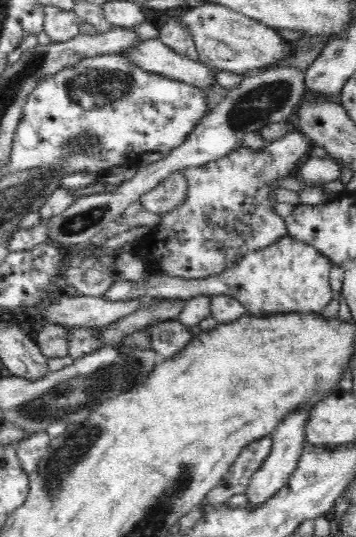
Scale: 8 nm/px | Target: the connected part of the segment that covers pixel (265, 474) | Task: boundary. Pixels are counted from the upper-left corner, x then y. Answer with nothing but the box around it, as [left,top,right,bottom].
[245,406,313,509]

